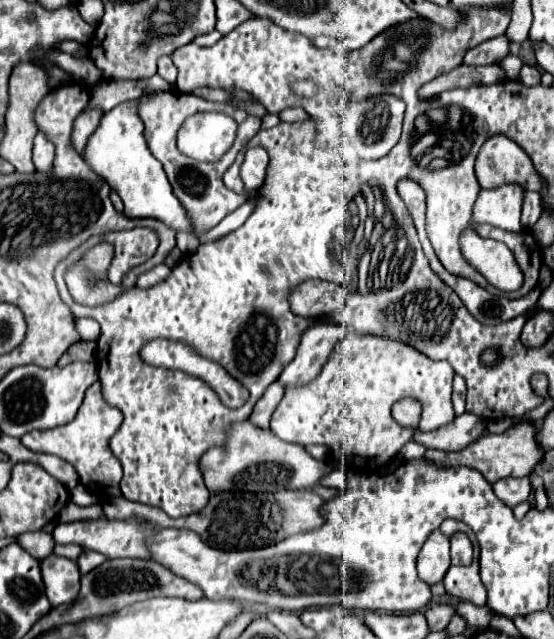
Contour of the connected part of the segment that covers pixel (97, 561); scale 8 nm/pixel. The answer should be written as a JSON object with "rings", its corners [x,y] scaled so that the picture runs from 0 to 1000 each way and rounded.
{"rings":[[[150,862],[146,872],[139,875],[139,884],[143,884],[146,897],[153,900],[153,897],[161,897],[164,890],[171,890],[175,884],[182,884],[190,875],[193,875],[193,872],[182,869],[182,865],[175,865],[175,862]]]}

